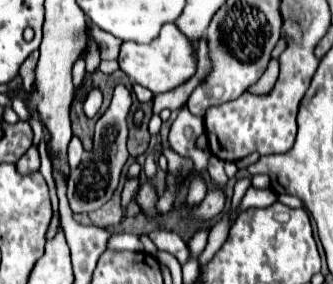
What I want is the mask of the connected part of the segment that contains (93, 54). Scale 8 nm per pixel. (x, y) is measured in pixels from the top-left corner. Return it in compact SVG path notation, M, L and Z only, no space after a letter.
M90 39L88 43L85 62L87 73L93 73L101 62L99 46L93 39Z

